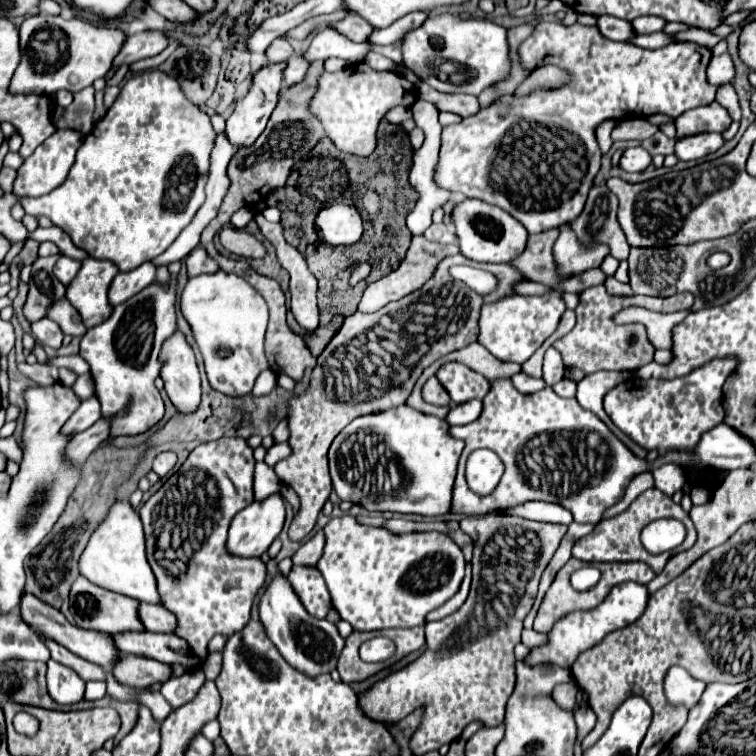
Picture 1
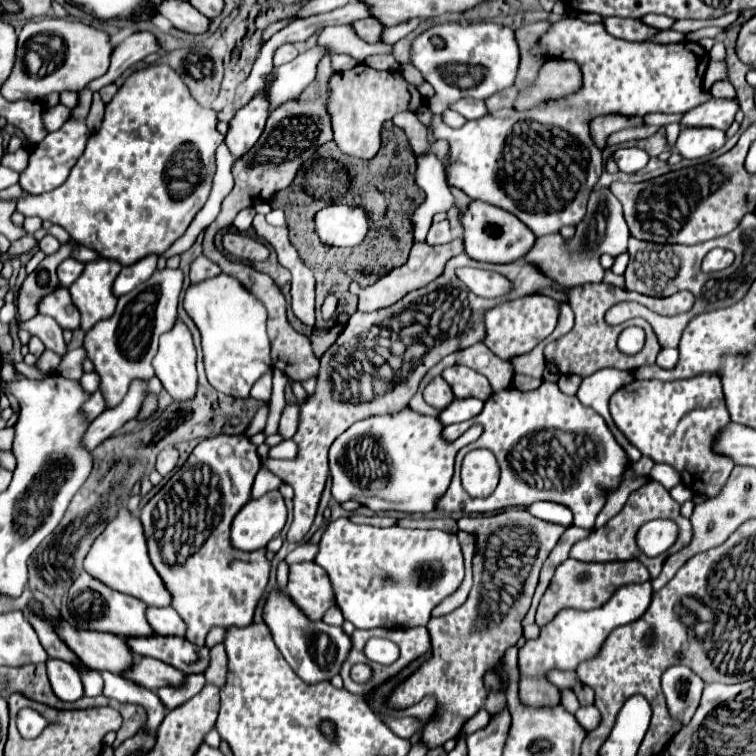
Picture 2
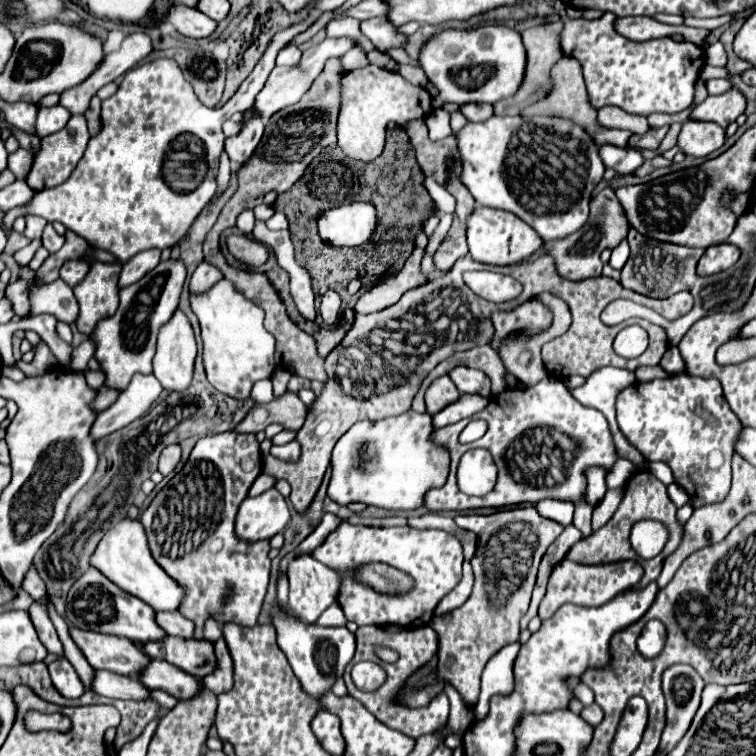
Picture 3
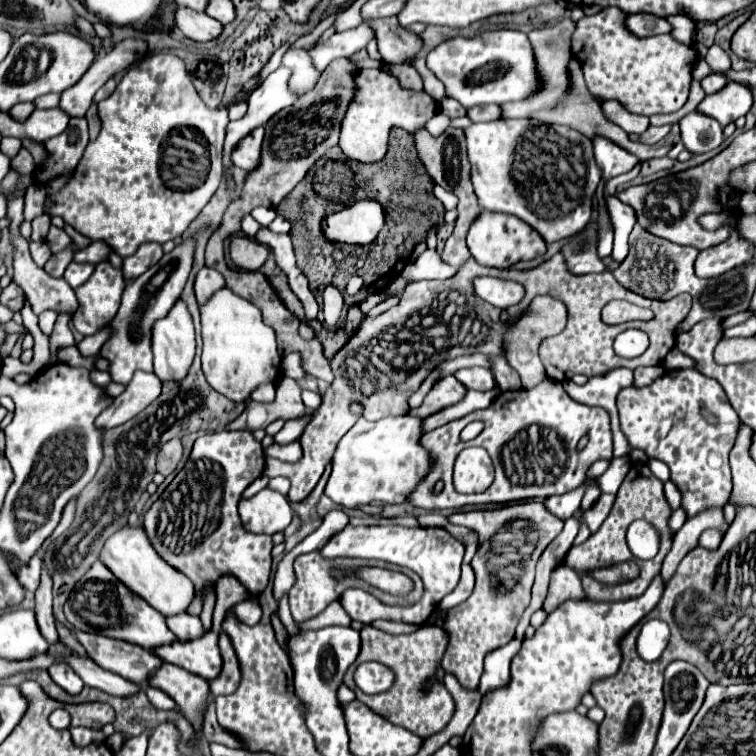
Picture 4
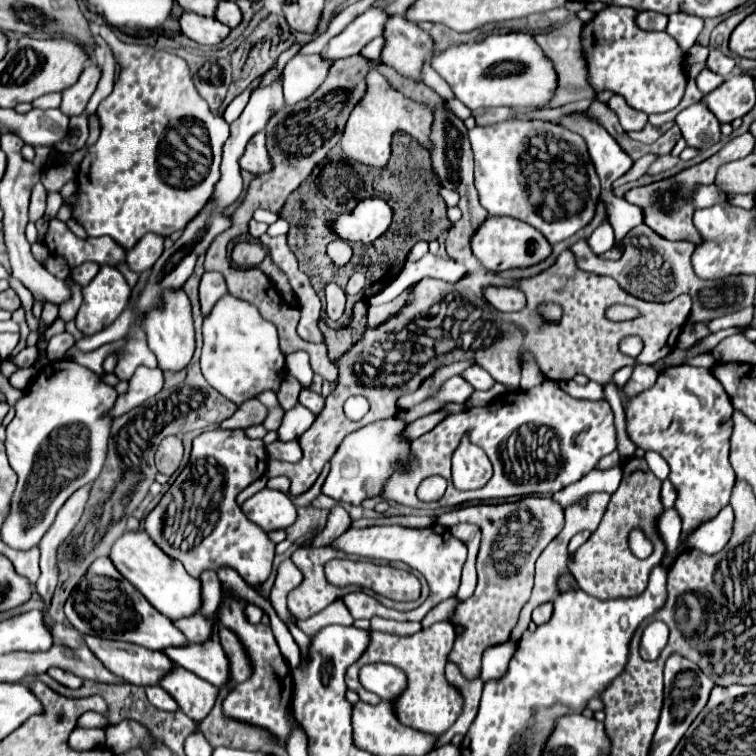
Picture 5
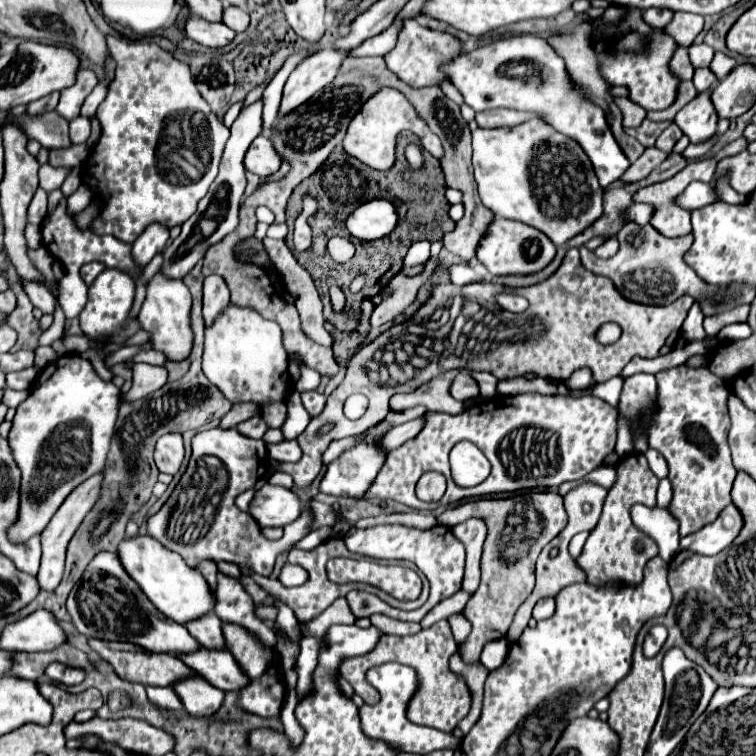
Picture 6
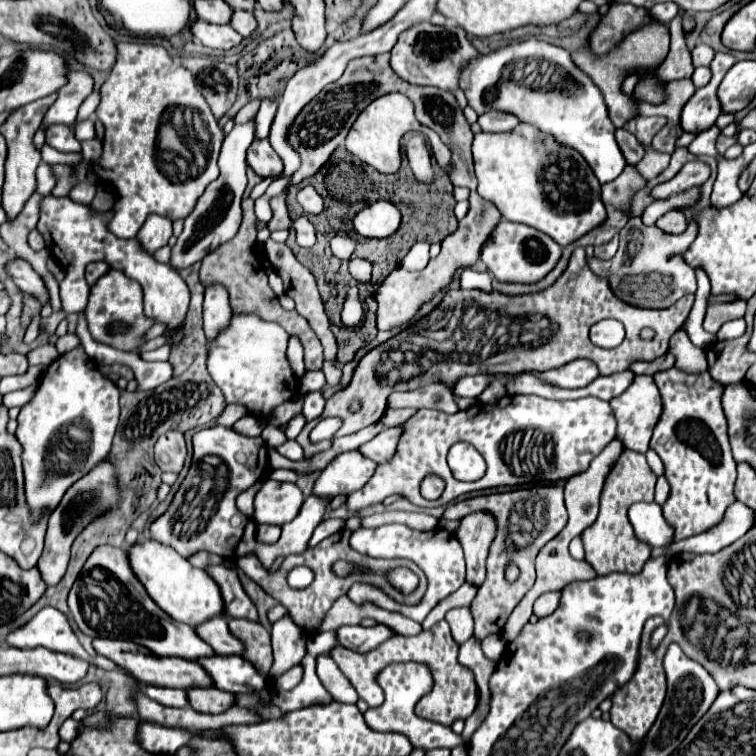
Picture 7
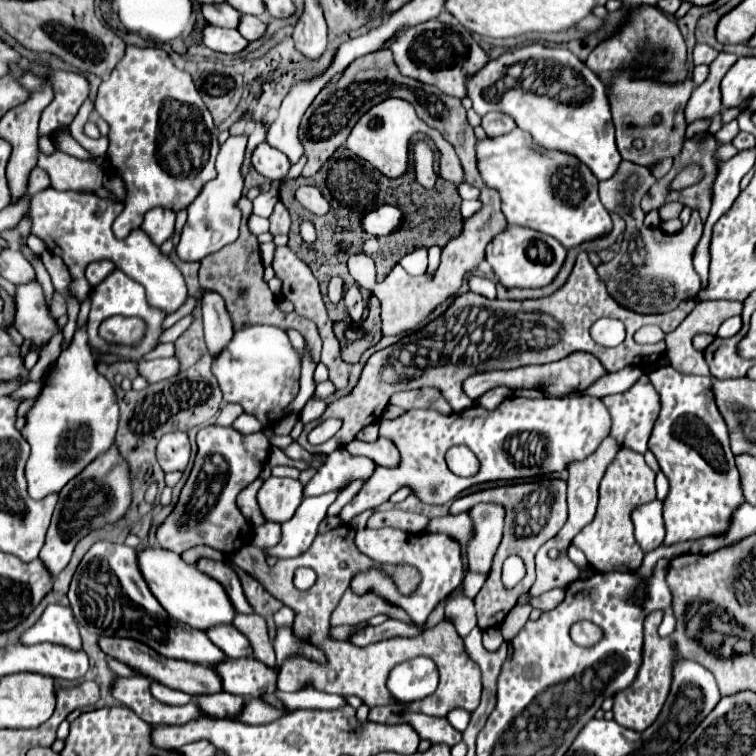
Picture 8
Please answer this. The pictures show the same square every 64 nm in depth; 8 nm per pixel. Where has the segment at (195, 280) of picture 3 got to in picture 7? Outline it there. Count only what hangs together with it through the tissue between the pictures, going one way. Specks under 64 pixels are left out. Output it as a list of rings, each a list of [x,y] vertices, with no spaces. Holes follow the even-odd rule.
[[[214,284],[206,288],[204,294],[204,332],[206,340],[214,340],[224,328],[228,328],[228,320],[232,320],[232,310],[228,304],[228,292]]]

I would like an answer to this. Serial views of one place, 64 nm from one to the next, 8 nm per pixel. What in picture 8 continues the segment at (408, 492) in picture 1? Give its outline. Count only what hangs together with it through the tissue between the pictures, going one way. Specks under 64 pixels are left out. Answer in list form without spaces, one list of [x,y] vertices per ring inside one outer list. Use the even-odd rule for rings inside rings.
[[[344,448],[332,452],[326,462],[318,468],[314,478],[304,486],[304,498],[320,496],[346,486],[358,478],[370,478],[374,472],[374,462],[366,456],[352,456]]]

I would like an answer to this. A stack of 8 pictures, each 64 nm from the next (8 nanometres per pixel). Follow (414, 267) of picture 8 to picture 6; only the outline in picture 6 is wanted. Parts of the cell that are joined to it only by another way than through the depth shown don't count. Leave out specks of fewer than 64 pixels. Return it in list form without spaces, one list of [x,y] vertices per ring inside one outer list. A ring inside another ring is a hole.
[[[422,240],[422,242],[416,242],[416,244],[408,250],[408,254],[406,254],[406,258],[404,258],[404,266],[406,266],[406,268],[422,266],[422,264],[426,264],[428,258],[430,258],[430,242]]]

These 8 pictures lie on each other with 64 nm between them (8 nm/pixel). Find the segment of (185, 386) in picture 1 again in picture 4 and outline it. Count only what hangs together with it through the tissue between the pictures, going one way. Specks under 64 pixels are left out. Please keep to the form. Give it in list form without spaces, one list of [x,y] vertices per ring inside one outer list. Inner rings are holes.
[[[182,298],[176,300],[176,304],[170,308],[168,316],[156,320],[152,326],[152,352],[154,352],[154,374],[160,380],[182,380],[194,360],[194,324],[192,316],[184,304]]]

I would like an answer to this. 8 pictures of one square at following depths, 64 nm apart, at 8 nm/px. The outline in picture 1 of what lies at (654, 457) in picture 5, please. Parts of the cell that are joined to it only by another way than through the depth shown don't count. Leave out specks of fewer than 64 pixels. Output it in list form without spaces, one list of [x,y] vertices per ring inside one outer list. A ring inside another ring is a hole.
[[[664,464],[664,466],[656,468],[652,474],[654,474],[654,486],[668,496],[672,496],[676,490],[680,490],[686,482],[684,470],[680,470],[680,466],[674,466],[674,464]]]

